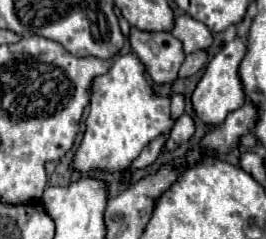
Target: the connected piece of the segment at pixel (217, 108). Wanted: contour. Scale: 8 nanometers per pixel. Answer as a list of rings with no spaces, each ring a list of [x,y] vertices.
[[[235,37],[231,43],[227,43],[207,65],[205,69],[205,75],[201,77],[201,81],[197,83],[197,89],[193,91],[193,107],[195,107],[195,113],[197,117],[207,123],[207,125],[219,125],[225,121],[225,117],[243,107],[247,97],[245,97],[245,89],[243,89],[243,83],[241,83],[241,77],[239,77],[239,63],[241,59],[245,57],[245,51],[247,51],[247,45],[241,37]]]

